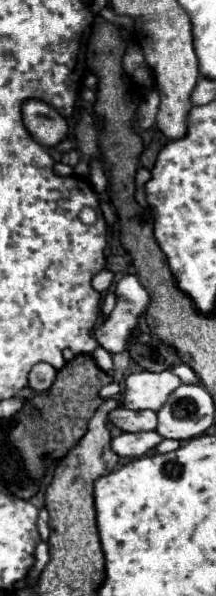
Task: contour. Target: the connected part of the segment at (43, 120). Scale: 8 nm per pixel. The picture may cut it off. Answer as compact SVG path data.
M31 99L23 103L23 125L43 147L57 145L67 133L67 121L47 103Z

